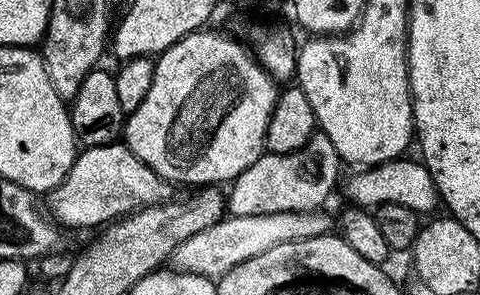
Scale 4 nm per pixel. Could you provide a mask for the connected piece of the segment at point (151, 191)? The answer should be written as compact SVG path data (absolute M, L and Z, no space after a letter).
M113 143L81 148L66 179L62 179L60 186L47 194L46 201L51 216L61 226L88 229L91 225L103 226L126 217L147 205L161 205L173 196L172 189L169 182L146 167L146 163L142 163L142 159L138 159L138 155L134 155L134 151L130 151L127 145Z

